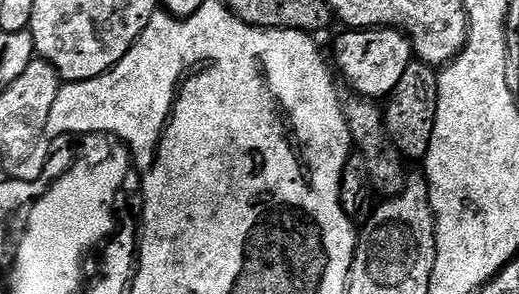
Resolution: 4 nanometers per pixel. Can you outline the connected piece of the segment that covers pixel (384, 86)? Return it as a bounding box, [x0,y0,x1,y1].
[332,28,415,102]

